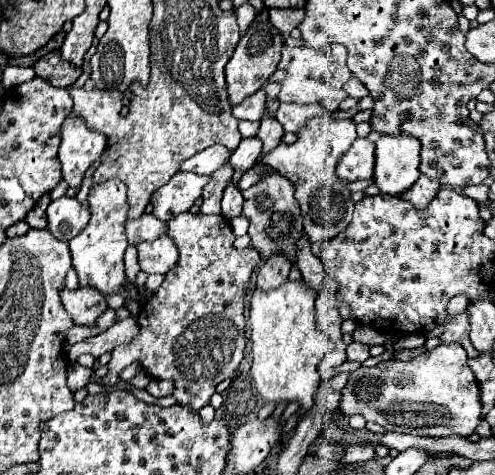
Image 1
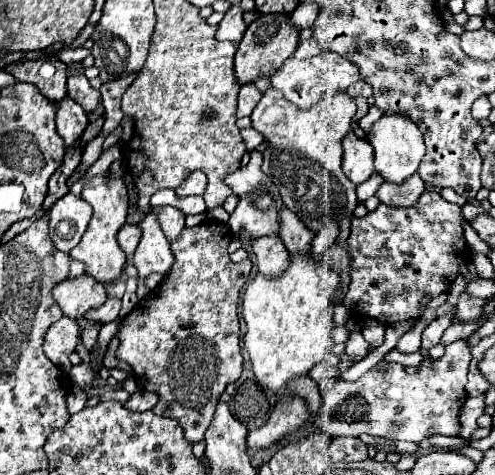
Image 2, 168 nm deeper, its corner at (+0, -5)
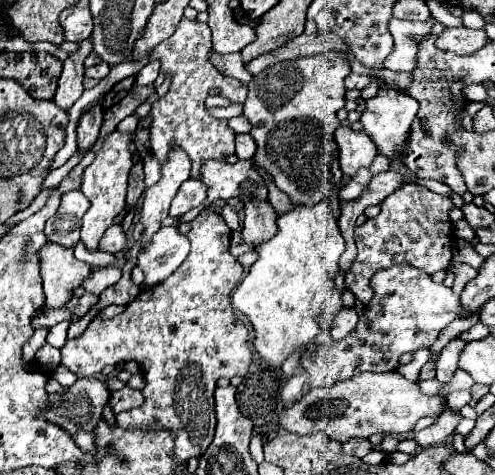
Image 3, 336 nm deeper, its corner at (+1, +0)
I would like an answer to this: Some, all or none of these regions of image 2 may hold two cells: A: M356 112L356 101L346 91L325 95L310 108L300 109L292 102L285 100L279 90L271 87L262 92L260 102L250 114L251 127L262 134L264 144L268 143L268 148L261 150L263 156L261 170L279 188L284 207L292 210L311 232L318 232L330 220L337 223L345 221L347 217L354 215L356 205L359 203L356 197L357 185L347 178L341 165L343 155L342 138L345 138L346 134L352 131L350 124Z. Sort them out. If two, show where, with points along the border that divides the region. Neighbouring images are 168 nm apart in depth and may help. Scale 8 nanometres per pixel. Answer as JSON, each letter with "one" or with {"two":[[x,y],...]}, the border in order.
{"A":"one"}

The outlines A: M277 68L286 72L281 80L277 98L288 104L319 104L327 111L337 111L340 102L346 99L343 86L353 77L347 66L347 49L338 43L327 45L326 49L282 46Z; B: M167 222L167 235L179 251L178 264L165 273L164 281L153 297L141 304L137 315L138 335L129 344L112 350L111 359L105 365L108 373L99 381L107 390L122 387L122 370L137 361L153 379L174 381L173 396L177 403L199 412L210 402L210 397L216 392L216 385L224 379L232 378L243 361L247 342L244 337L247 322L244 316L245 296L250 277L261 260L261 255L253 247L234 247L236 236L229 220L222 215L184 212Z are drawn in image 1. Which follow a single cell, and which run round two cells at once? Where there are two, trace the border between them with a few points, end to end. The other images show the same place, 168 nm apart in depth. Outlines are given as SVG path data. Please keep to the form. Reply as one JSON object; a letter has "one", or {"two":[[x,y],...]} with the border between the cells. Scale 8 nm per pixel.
{"A":"one","B":"one"}

